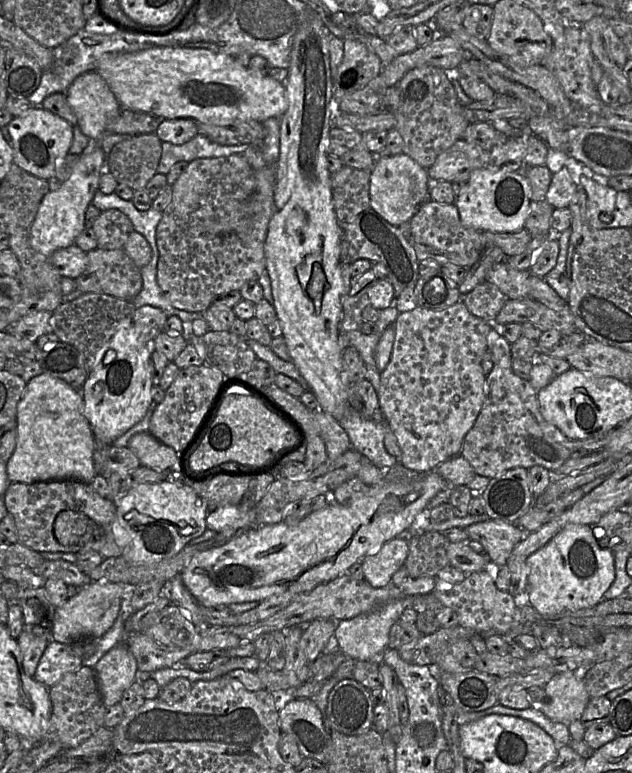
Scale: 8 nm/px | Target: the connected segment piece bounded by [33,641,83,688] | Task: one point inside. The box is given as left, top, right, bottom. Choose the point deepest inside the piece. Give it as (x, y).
(58, 659)

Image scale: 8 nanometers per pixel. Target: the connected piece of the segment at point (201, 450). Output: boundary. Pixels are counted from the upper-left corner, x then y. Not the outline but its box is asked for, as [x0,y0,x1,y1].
[190,386,299,476]

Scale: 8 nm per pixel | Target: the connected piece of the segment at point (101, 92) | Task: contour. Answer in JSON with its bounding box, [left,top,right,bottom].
[65,71,121,140]

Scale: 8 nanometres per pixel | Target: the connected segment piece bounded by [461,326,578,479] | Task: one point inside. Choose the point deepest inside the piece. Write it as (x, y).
(510, 432)

